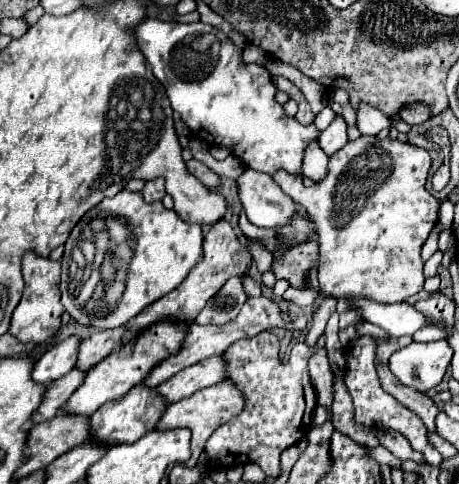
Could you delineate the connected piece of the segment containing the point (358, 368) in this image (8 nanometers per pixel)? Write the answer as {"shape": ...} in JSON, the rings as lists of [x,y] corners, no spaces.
{"shape":[[[365,335],[365,337],[359,337],[359,341],[345,353],[347,357],[347,369],[345,369],[345,387],[349,391],[349,395],[353,397],[353,405],[355,405],[355,421],[365,425],[365,427],[373,427],[373,429],[383,429],[383,427],[389,427],[389,429],[395,429],[399,433],[403,433],[411,447],[415,451],[421,451],[425,461],[433,467],[439,467],[439,463],[443,461],[443,457],[439,455],[437,449],[429,447],[429,441],[427,441],[427,429],[423,425],[423,421],[413,413],[409,411],[405,405],[401,405],[395,397],[391,397],[389,393],[385,393],[379,385],[379,379],[377,379],[377,371],[375,371],[375,339]]]}

